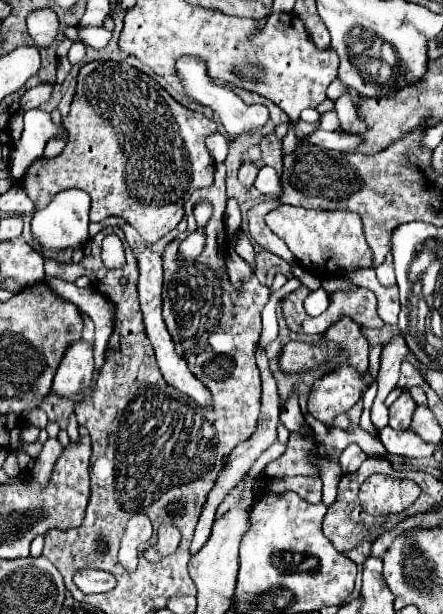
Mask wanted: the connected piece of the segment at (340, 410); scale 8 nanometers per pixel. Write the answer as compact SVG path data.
M336 368L330 374L318 378L308 396L310 414L328 424L338 414L346 414L362 396L370 382L370 376L360 378L352 368Z

